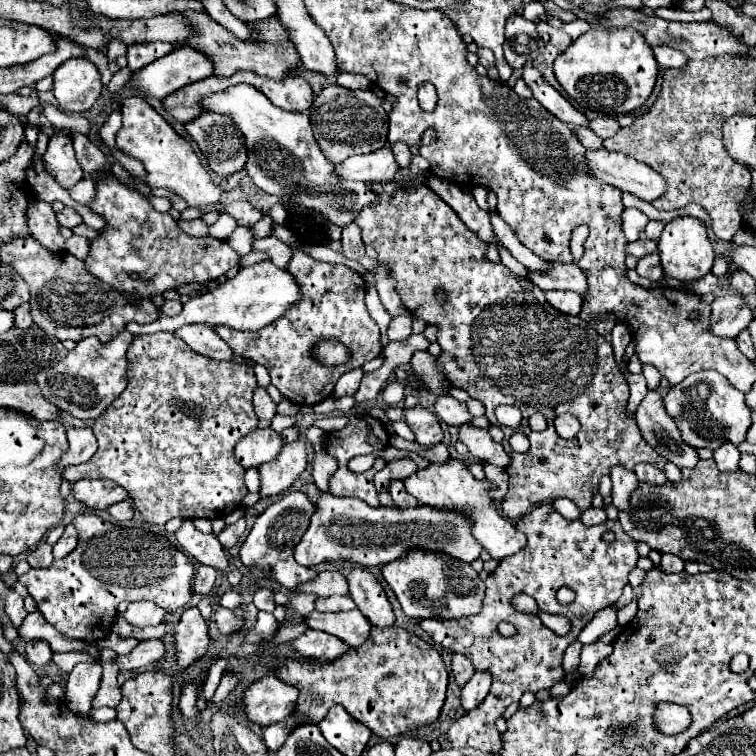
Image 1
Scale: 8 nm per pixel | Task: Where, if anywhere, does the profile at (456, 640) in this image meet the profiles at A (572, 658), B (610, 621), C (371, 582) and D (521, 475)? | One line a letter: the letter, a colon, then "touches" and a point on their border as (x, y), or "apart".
A: touches (563, 656)
B: touches (592, 618)
C: apart
D: touches (533, 507)

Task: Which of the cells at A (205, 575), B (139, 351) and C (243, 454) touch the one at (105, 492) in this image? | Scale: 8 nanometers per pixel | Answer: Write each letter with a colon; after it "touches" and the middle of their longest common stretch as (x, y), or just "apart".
A: apart
B: touches (109, 480)
C: apart

